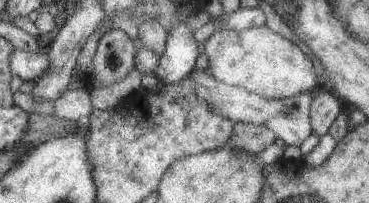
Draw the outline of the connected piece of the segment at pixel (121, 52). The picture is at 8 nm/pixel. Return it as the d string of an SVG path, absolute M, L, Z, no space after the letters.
M117 26L101 38L89 75L89 86L111 86L135 69L136 47L131 37Z

